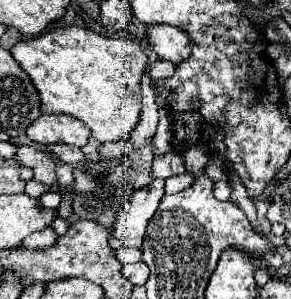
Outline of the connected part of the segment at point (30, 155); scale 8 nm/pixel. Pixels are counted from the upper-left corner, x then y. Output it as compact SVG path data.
M21 145L17 151L19 163L27 165L33 169L35 179L43 185L57 185L57 175L55 175L55 161L49 153L39 151L35 147L25 147Z

